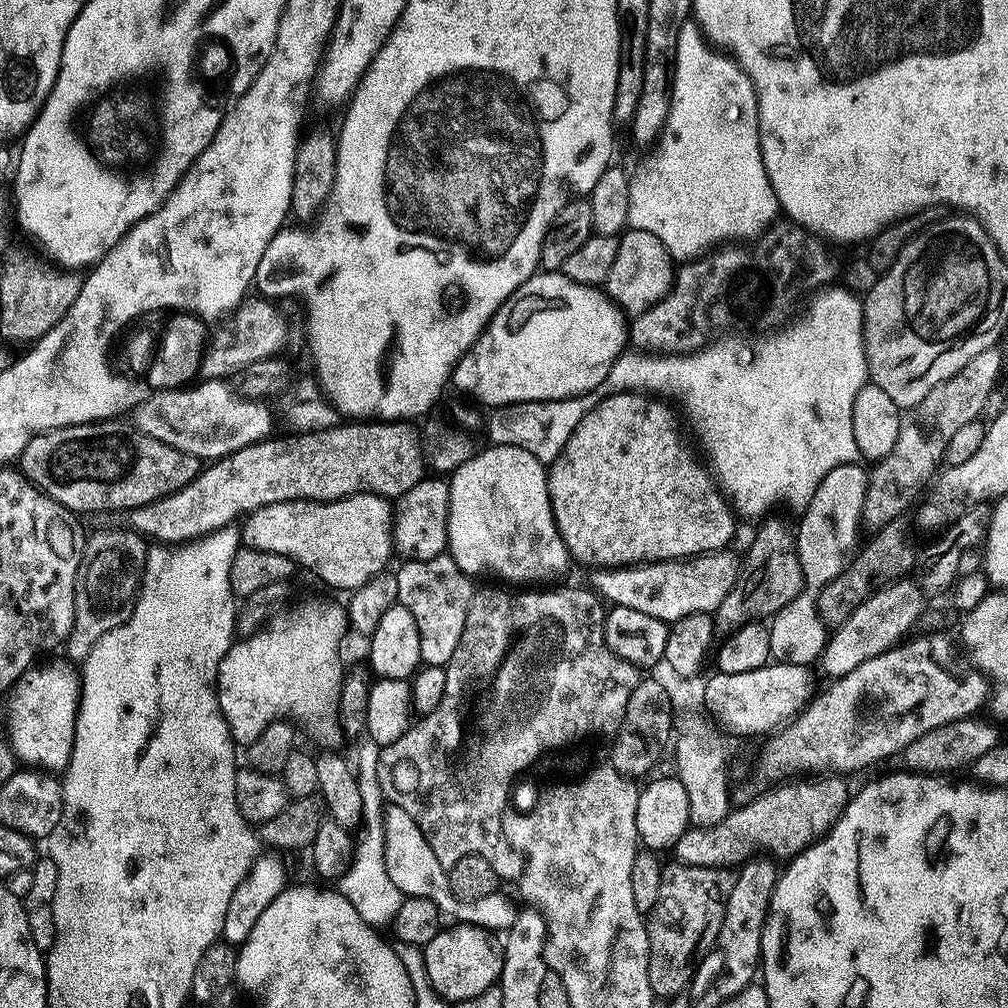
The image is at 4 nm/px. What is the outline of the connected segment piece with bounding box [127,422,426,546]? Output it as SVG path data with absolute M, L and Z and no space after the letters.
M344 423L329 428L326 432L305 433L304 438L290 441L284 449L276 448L275 439L269 438L211 461L185 488L179 488L177 492L155 500L153 504L131 509L127 513L128 520L132 523L131 531L141 532L142 535L156 540L152 542L159 542L164 546L183 546L210 532L217 532L219 528L235 525L241 518L247 517L249 512L257 512L262 506L287 500L341 500L347 496L357 496L359 492L399 498L418 481L425 479L422 440L408 429L407 423Z

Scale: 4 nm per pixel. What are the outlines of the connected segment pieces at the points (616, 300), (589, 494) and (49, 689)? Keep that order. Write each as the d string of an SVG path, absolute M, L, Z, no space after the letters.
M628 228L618 239L618 252L614 254L606 281L606 295L617 308L635 318L654 307L668 293L673 275L674 261L666 246L662 246L654 234L646 234L646 230Z
M640 390L619 392L613 396L605 396L599 400L578 422L574 434L570 434L570 442L562 450L558 459L553 460L548 473L548 497L552 503L552 513L560 531L562 542L568 547L568 555L580 564L592 564L597 568L623 568L636 566L641 562L659 562L661 560L683 560L711 554L727 549L728 543L736 536L737 513L718 487L713 473L705 469L692 457L692 452L680 441L680 432L676 429L676 416L663 404L663 399L653 398Z
M33 666L22 673L13 689L8 710L8 738L21 762L56 774L67 769L72 757L80 684L77 673L75 676L64 668L40 667Z

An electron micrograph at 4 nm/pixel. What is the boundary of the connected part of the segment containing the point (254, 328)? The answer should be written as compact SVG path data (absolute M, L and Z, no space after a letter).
M261 296L245 297L236 308L232 326L220 331L213 341L209 341L201 364L203 379L230 378L228 376L237 375L258 361L271 359L281 353L279 351L288 338L288 324L273 306L269 299Z

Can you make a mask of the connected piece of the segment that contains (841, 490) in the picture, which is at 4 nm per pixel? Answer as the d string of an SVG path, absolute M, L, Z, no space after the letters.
M861 463L843 464L836 466L826 474L822 482L815 488L814 494L808 505L805 505L805 514L796 528L796 553L799 565L802 566L804 586L803 590L790 602L776 612L769 625L772 656L780 662L802 665L813 665L827 644L828 628L817 610L817 600L822 590L846 567L850 555L857 547L858 530L862 528L866 490L868 489L869 471L861 467Z

